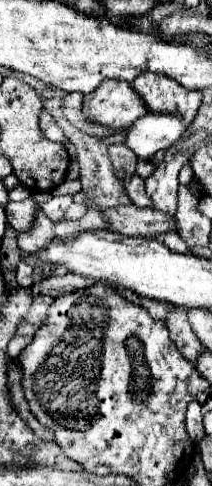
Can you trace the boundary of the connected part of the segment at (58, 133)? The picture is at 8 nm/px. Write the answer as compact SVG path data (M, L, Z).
M45 109L41 111L39 127L41 127L43 135L45 135L49 141L59 141L61 145L67 145L67 137L63 135L63 131L61 131L61 129L59 129L59 125L55 123L55 119L53 119Z

